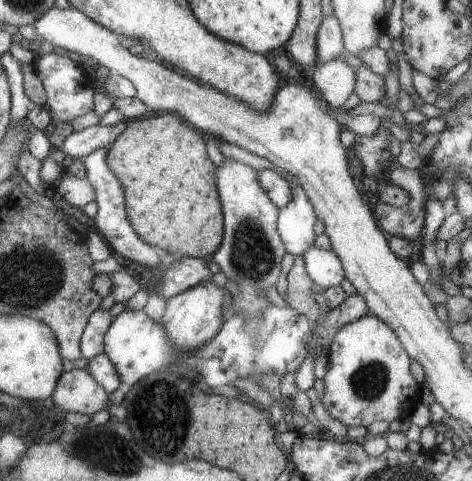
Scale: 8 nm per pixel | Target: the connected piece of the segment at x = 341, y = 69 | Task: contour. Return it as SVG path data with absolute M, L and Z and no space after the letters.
M340 55L324 66L317 66L310 83L322 100L336 110L354 93L356 71Z

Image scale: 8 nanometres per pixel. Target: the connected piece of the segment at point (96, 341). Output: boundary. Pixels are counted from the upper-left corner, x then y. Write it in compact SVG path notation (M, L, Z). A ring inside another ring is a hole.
M96 309L90 315L81 336L81 356L90 360L103 352L104 336L112 321L113 316L110 311Z

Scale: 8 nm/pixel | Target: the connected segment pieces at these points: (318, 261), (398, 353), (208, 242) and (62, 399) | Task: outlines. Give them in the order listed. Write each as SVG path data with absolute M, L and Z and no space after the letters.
M312 245L302 256L304 257L306 272L314 284L326 289L340 286L340 282L344 280L345 276L342 262L334 252L322 250L322 248Z
M366 313L339 328L327 358L321 402L332 418L347 427L367 427L380 420L406 421L419 404L420 384L410 374L410 356L390 325L373 314Z
M171 112L128 121L126 130L124 130L124 132L116 138L114 144L111 144L111 147L107 149L106 164L110 166L110 170L114 172L114 176L116 176L116 178L120 180L120 184L122 184L122 190L124 191L126 199L128 222L130 222L130 226L132 226L134 232L136 232L142 240L145 240L151 246L162 248L162 250L168 252L168 254L177 254L177 257L206 258L206 256L213 255L218 250L223 239L223 214L216 186L216 166L210 161L208 153L206 153L204 135L195 127Z
M69 367L58 379L51 396L56 408L64 412L76 412L90 417L101 410L108 409L108 392L84 369Z

